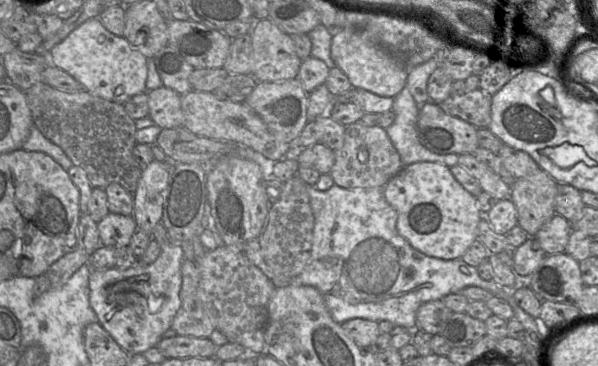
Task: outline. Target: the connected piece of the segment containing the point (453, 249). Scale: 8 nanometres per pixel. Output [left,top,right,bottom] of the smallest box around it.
[385,162,484,259]

